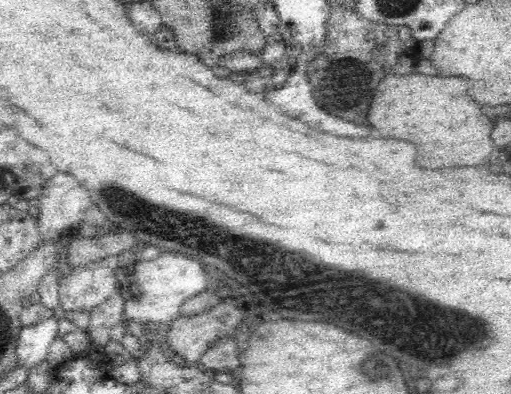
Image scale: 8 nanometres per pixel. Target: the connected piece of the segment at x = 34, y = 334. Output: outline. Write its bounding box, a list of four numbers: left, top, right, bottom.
[17,317,59,367]

